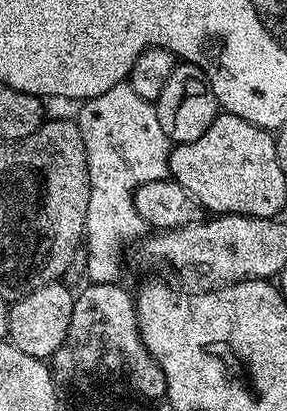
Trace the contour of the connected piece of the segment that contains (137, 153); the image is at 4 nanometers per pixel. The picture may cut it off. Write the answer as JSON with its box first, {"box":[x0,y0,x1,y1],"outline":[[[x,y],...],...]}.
{"box":[76,83,172,284],"outline":[[[128,83],[111,87],[104,95],[88,98],[81,102],[79,109],[82,110],[76,114],[76,120],[80,135],[84,135],[90,180],[84,234],[86,273],[91,282],[112,284],[122,273],[118,263],[122,248],[138,236],[141,238],[148,229],[144,219],[140,219],[140,211],[136,211],[136,187],[170,177],[172,143],[168,135],[164,135],[164,127],[160,127],[155,102],[140,99]]]}

